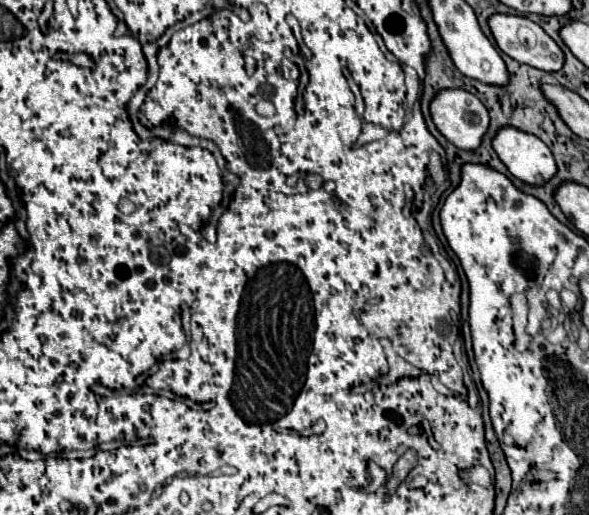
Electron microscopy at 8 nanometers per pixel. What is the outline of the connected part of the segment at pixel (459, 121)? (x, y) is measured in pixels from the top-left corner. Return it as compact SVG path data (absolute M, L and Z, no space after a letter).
M463 89L439 91L439 95L431 103L431 117L433 117L435 125L437 125L437 129L455 147L465 149L465 151L475 151L481 145L483 135L489 129L489 111L485 109L485 105L475 95L471 95L469 91L463 91Z

